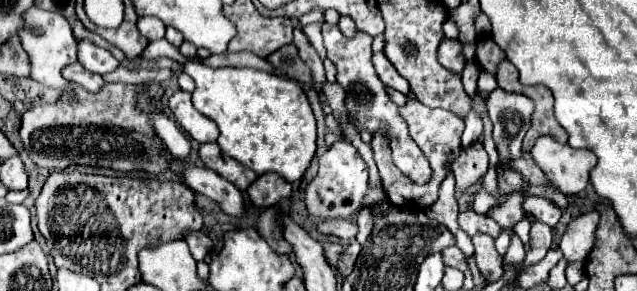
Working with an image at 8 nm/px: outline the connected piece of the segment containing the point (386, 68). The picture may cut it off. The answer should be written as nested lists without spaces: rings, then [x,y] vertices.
[[[376,53],[376,55],[372,57],[372,63],[374,63],[374,69],[376,69],[378,79],[380,79],[384,85],[394,87],[396,91],[400,91],[400,93],[404,93],[404,95],[410,93],[410,87],[408,87],[406,79],[398,75],[398,71],[392,67],[392,63],[388,63],[388,59],[386,59],[384,53]]]

